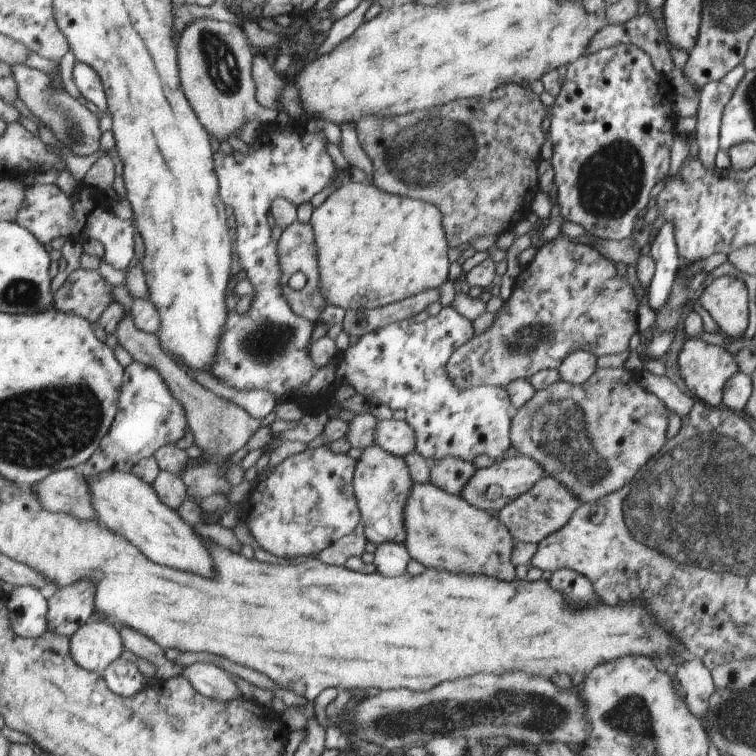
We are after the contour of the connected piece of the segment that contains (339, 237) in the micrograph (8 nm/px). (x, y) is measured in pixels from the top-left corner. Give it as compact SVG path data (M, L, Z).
M345 180L310 214L321 296L329 305L347 309L374 309L424 290L438 288L447 280L447 243L441 228L441 210L433 203L394 195L371 184Z

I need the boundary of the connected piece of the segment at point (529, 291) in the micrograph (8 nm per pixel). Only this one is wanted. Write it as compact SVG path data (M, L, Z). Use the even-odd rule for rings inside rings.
M563 234L543 243L535 255L520 269L512 284L512 291L503 306L496 312L492 326L481 335L457 348L447 362L447 374L460 390L491 385L503 387L517 379L528 379L537 371L556 369L560 362L576 350L590 352L596 358L614 355L627 348L629 338L637 328L637 296L627 279L619 276L619 288L613 288L617 280L615 264L591 246L572 242Z

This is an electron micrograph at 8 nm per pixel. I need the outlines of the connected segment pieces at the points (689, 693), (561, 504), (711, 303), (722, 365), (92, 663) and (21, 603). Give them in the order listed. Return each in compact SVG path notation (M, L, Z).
M686 655L683 664L677 667L675 676L681 685L688 709L703 721L710 696L715 689L710 671L699 658L689 655Z
M545 476L527 492L498 510L498 518L520 543L538 543L567 524L571 513L581 504L578 498L556 478Z
M728 275L714 278L698 297L719 332L729 338L742 334L747 326L747 290L741 280Z
M699 338L686 339L678 353L677 364L680 377L683 379L687 390L695 398L699 398L701 402L708 402L711 406L717 406L721 403L723 388L727 384L728 378L737 372L734 358L726 349L708 344Z
M90 620L71 637L73 658L87 670L103 675L123 654L124 638L113 625Z
M23 585L8 596L12 627L18 635L39 638L48 631L48 593Z

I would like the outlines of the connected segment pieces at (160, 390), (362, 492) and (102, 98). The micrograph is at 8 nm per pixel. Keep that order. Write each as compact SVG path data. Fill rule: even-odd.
M132 360L124 369L120 412L100 448L84 464L83 473L89 481L95 481L109 471L131 473L136 462L153 456L165 445L175 444L188 427L181 402L167 388L157 369L136 360Z
M375 444L361 451L354 477L354 494L359 502L364 537L377 546L391 541L403 543L407 536L404 532L405 506L414 486L404 458L389 454Z
M78 62L75 65L74 77L85 101L94 109L105 112L107 110L107 94L105 94L105 86L95 69L88 64Z

